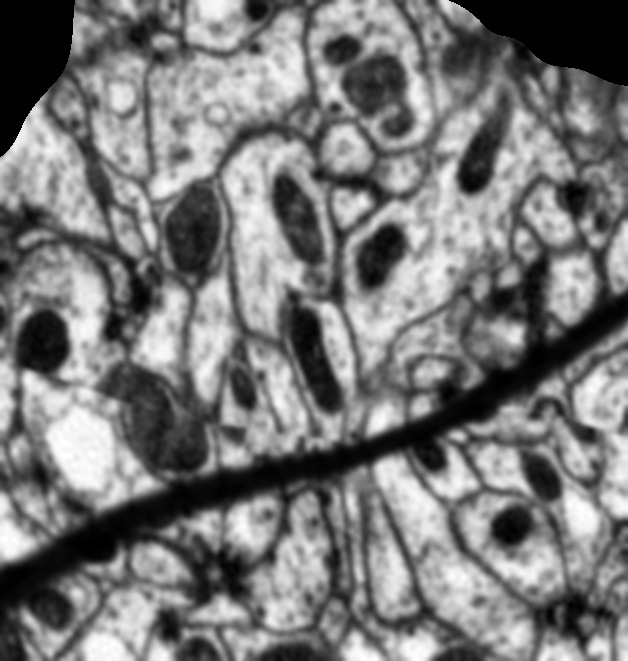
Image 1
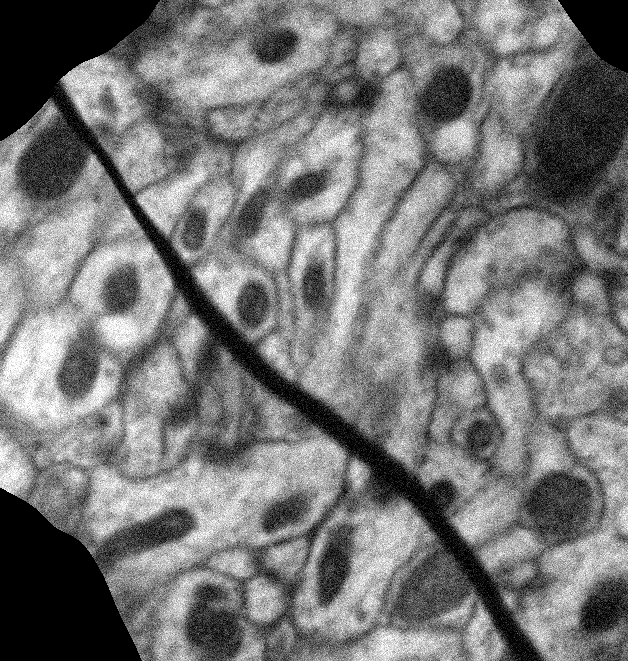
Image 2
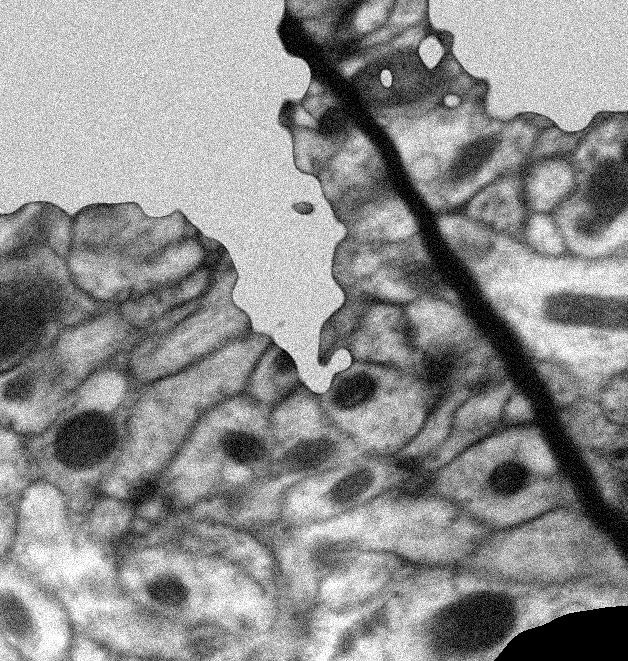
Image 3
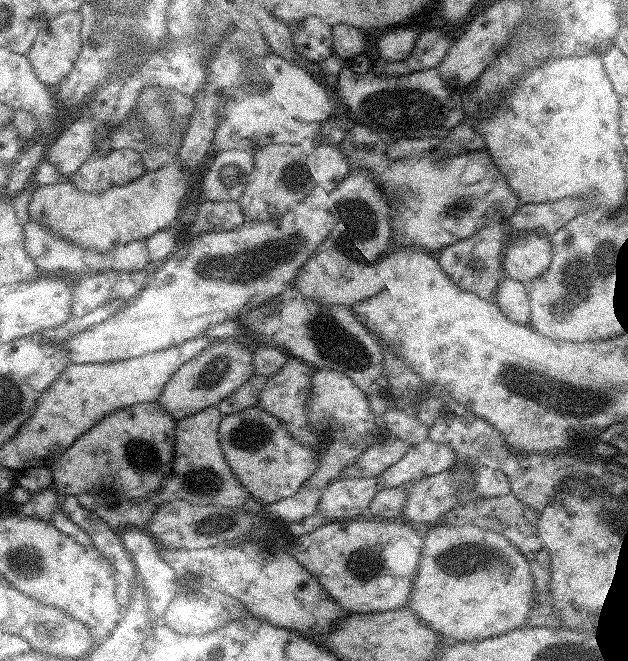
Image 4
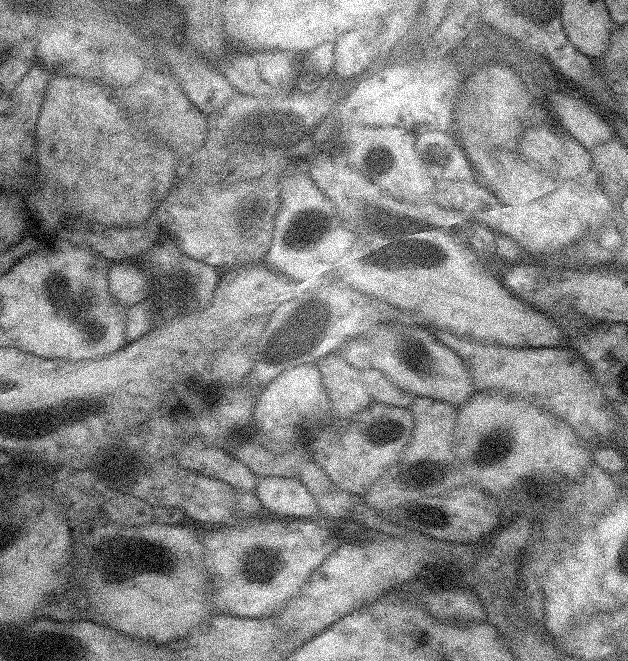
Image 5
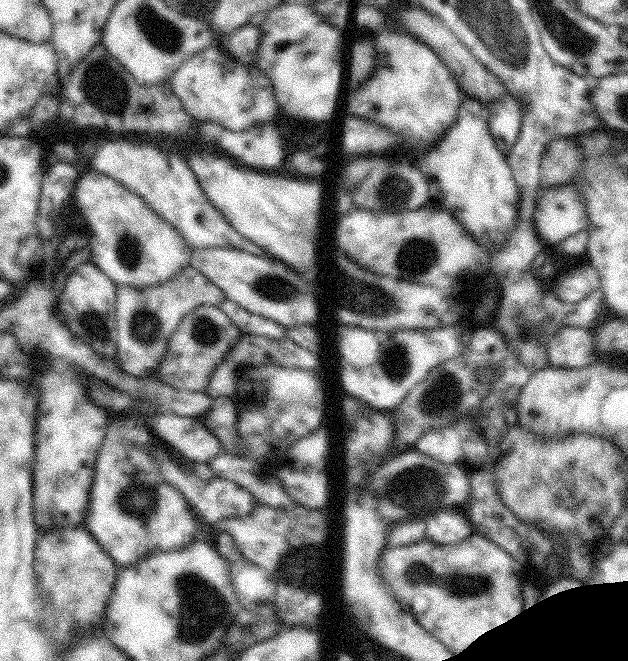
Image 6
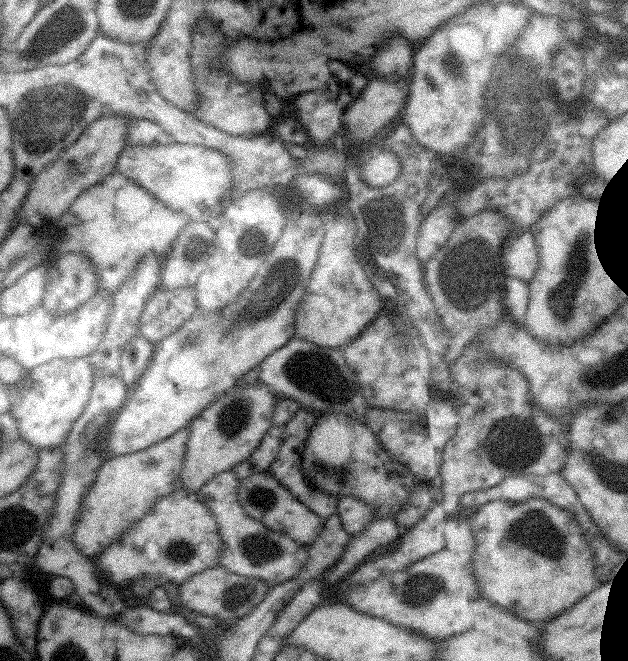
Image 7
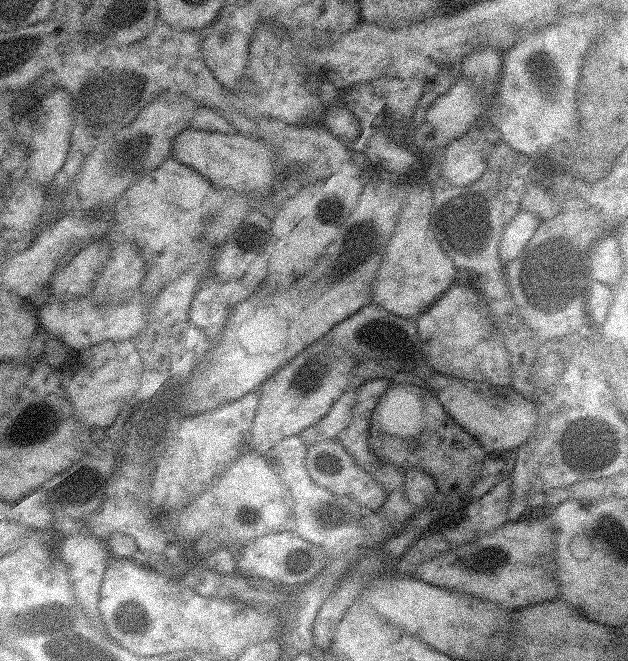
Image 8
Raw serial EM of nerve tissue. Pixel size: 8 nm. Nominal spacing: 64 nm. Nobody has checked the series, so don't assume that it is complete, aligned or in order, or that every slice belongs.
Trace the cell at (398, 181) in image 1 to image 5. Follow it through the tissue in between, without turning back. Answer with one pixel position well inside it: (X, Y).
(137, 323)

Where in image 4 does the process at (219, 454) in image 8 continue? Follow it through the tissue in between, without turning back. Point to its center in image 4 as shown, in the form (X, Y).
(84, 395)

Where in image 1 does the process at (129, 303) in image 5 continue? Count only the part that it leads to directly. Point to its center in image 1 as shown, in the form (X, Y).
(344, 148)

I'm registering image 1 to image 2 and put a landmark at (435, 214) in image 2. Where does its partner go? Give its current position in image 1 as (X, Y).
(371, 567)

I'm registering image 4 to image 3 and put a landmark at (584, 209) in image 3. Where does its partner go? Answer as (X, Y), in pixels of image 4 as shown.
(552, 288)

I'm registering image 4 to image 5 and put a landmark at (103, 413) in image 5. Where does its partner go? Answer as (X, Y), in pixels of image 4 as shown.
(509, 390)

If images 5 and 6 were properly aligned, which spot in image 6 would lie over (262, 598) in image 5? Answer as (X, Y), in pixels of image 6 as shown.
(103, 512)

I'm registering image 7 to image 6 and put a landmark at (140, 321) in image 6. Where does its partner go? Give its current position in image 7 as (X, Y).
(243, 554)

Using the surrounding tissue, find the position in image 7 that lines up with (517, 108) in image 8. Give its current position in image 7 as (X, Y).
(431, 108)

